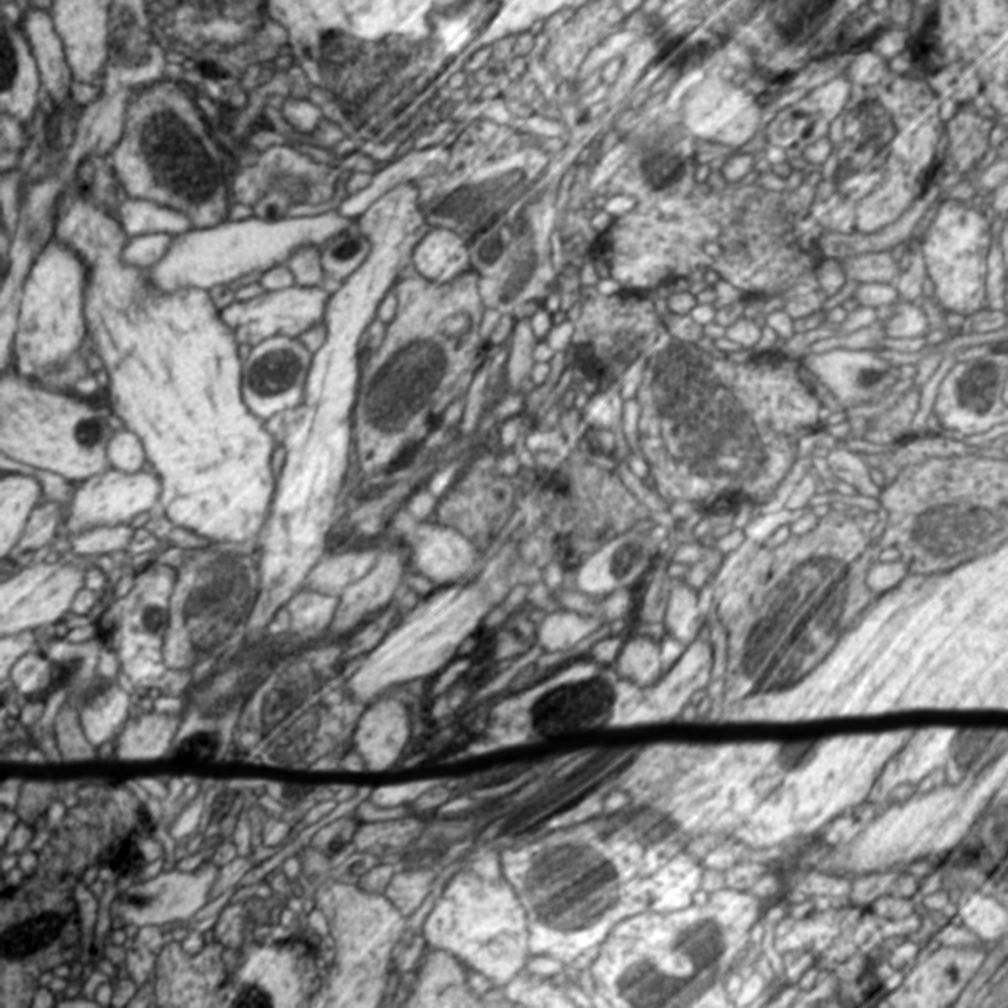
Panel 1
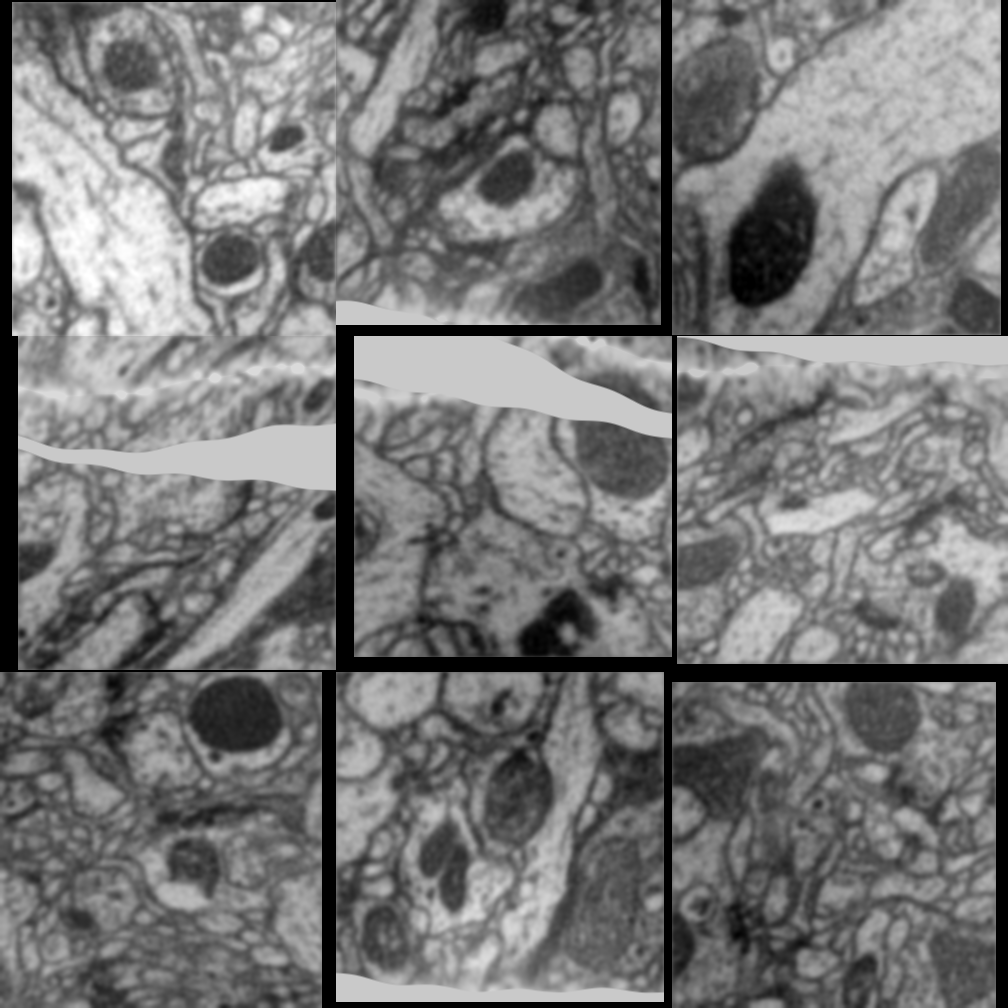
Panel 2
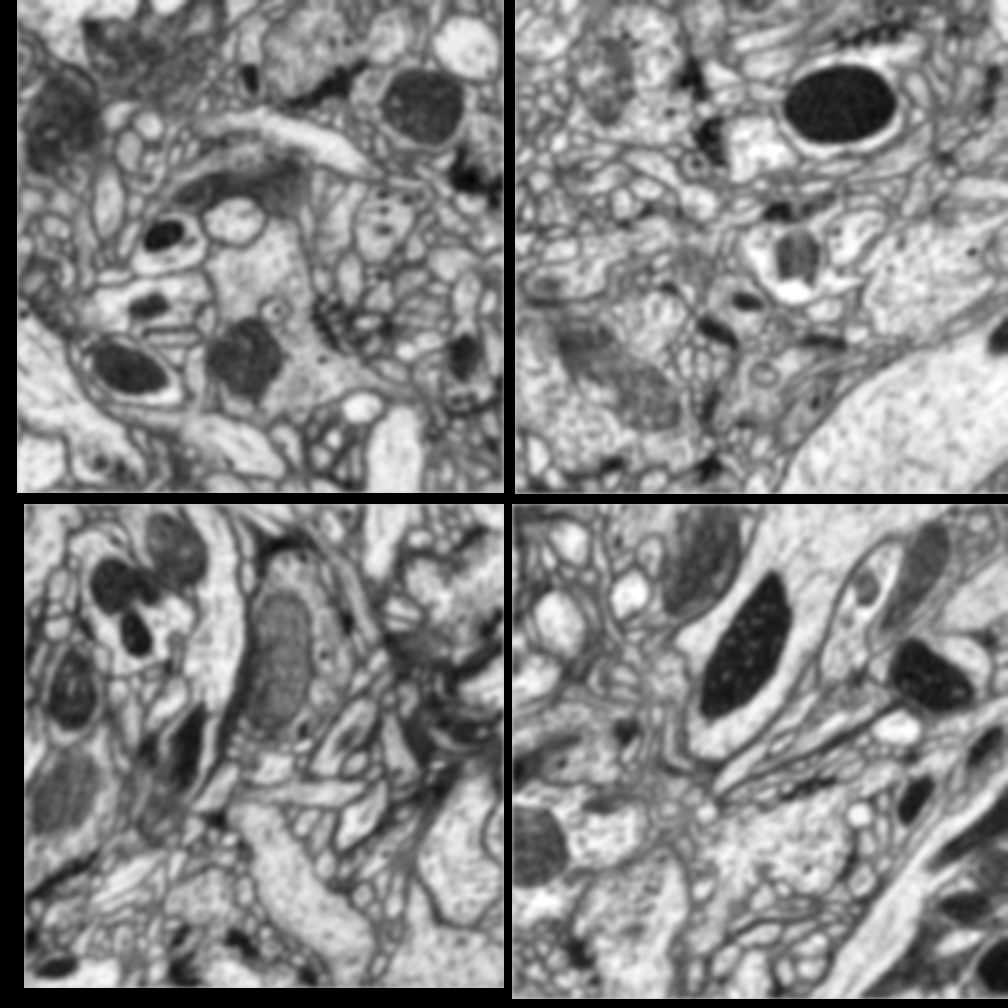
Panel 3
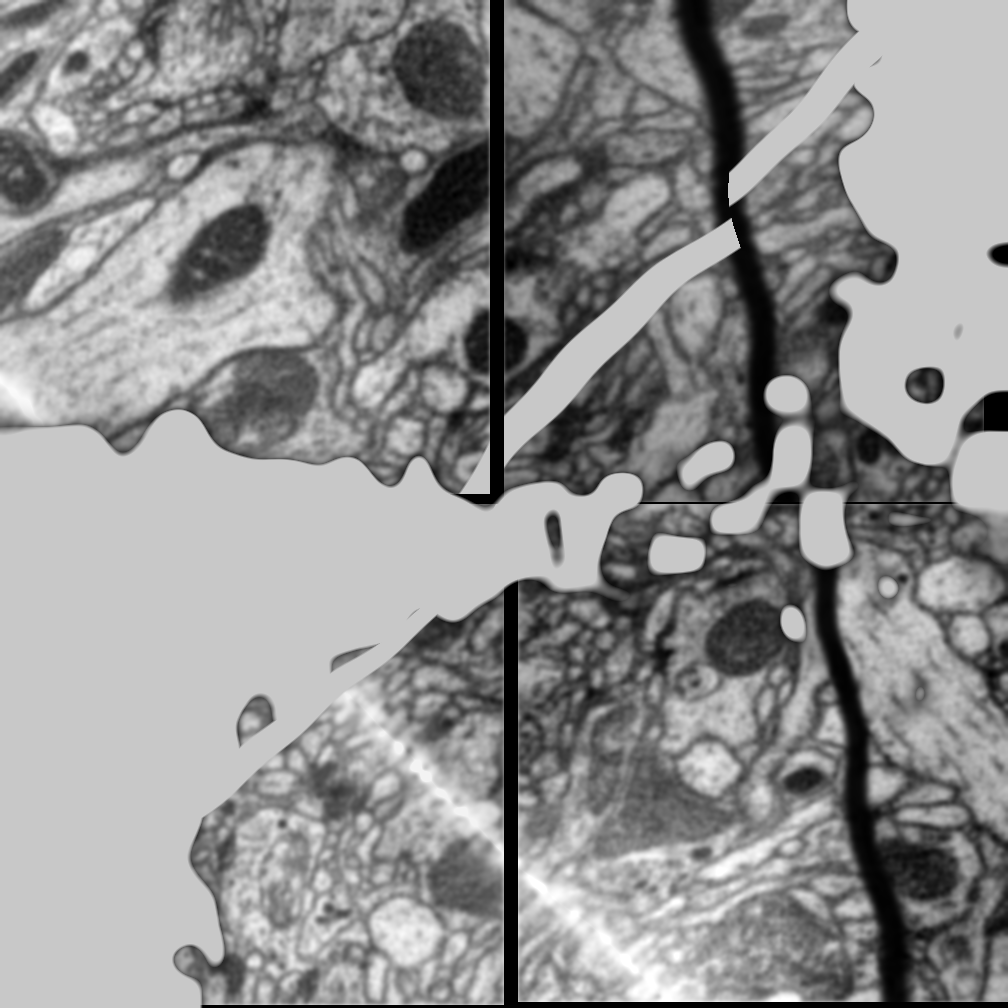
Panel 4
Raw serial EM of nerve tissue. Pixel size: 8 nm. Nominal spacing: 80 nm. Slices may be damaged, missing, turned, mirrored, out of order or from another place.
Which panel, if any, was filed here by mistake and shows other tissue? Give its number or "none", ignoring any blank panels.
none

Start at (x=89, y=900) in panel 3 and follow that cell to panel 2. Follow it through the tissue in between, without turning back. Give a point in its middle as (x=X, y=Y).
(x=850, y=426)

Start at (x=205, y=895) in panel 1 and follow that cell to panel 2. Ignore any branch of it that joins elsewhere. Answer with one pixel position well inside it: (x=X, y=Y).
(x=783, y=514)

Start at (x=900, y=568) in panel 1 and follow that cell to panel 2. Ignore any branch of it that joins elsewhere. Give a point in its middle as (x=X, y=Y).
(x=782, y=52)

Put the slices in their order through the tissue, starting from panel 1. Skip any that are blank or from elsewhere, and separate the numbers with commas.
1, 4, 2, 3

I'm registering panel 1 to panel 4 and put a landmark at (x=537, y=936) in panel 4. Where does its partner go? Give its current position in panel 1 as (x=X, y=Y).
(x=581, y=107)

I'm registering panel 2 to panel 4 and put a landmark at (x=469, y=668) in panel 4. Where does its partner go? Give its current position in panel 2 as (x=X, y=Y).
(x=905, y=901)

